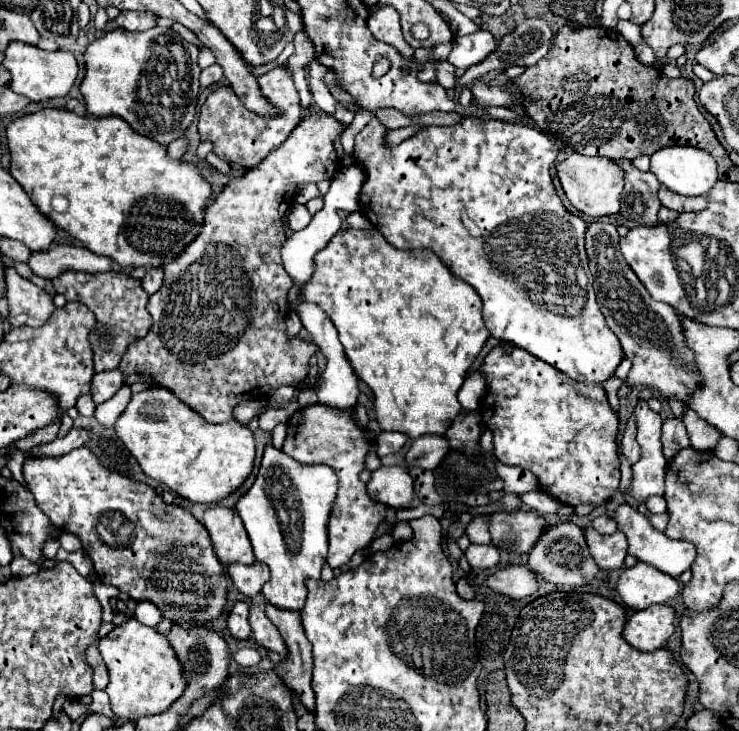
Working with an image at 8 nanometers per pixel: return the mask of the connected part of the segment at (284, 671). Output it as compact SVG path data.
M273 605L265 607L269 621L279 629L285 645L287 657L277 665L277 675L281 681L299 695L301 703L307 711L315 711L315 693L311 689L311 645L305 637L299 613L285 613L285 609L273 609Z

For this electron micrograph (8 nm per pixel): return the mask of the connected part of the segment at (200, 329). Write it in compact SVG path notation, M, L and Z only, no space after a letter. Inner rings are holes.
M311 111L293 131L291 135L287 137L287 141L277 147L273 153L269 153L267 159L263 159L257 167L249 169L245 175L241 177L231 177L229 183L225 185L225 189L213 199L213 203L207 207L207 215L205 215L205 225L199 233L199 237L185 249L185 253L181 253L181 257L173 259L169 265L165 265L165 279L163 279L163 285L161 289L149 297L149 303L147 303L147 311L151 313L153 317L153 327L149 329L149 333L137 341L133 341L133 345L129 345L125 357L121 359L119 363L119 371L123 373L125 377L125 383L131 385L131 383L137 383L137 381L147 381L147 383L157 383L161 387L167 387L171 389L181 401L185 401L189 407L193 407L201 417L205 417L207 421L211 423L225 423L225 421L231 421L235 419L233 417L233 407L243 401L243 399L255 399L255 397L265 397L269 395L271 391L279 389L281 385L293 385L293 387L299 387L303 385L305 377L309 375L309 359L311 355L317 351L315 345L311 343L305 343L303 339L289 339L287 337L287 329L285 329L285 317L287 313L291 311L289 307L289 301L287 301L287 293L289 289L293 287L293 281L289 281L289 275L285 273L283 265L281 265L281 247L287 239L287 231L285 231L285 225L283 225L283 217L287 215L287 209L293 205L293 198L297 192L298 183L305 183L305 181L311 181L311 183L319 183L323 179L331 179L339 167L337 163L337 153L335 153L335 147L333 147L333 141L337 139L337 135L343 131L341 123L335 121L335 117L327 115L327 113L317 113L317 111ZM219 251L233 251L237 257L219 257Z

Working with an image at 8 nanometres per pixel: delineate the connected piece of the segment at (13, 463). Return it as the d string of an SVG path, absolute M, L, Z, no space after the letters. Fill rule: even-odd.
M15 449L15 453L11 453L9 457L13 457L13 459L9 459L9 469L11 469L11 473L13 473L13 479L15 481L21 481L21 477L23 477L23 453L19 451L19 449Z

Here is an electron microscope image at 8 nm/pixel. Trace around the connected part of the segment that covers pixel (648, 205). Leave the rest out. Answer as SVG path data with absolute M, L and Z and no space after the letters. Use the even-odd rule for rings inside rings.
M629 159L615 161L625 173L625 187L621 193L621 215L635 225L657 225L661 201L657 197L659 181L651 171L639 171Z

